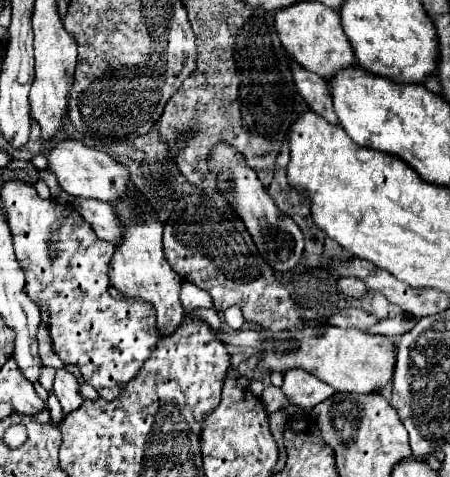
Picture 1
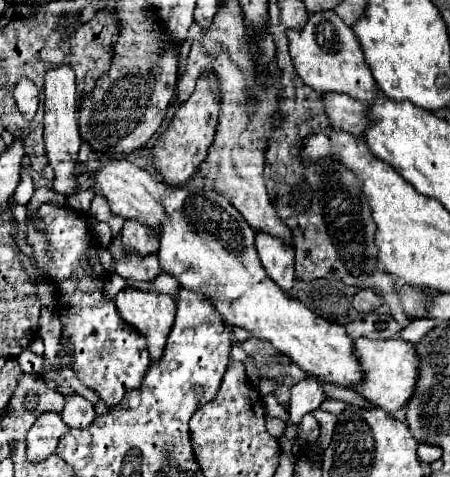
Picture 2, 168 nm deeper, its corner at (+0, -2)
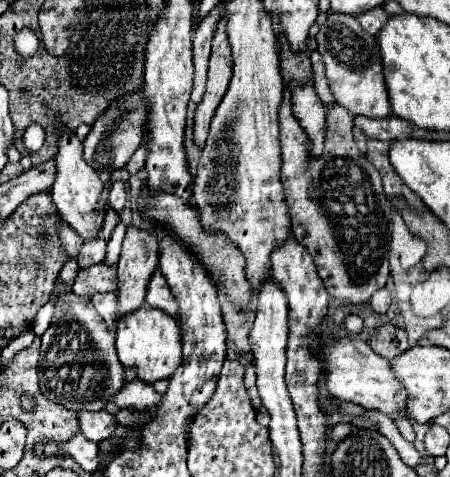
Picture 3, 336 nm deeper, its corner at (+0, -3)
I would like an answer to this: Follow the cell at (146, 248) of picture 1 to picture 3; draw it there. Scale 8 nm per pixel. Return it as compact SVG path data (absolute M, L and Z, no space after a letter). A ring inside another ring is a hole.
M147 306L117 322L115 346L121 364L125 368L135 368L135 380L141 380L145 384L155 384L157 380L169 380L183 362L181 330L177 320L167 316L165 312L151 310Z

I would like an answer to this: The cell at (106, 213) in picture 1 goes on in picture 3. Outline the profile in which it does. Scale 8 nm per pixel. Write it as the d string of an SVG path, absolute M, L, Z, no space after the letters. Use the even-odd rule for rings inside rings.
M159 270L151 278L151 284L147 288L145 304L151 306L151 308L157 308L157 310L163 310L165 314L169 314L173 318L179 318L179 306L175 302L175 296L171 294L171 290L167 286L167 280L163 280L163 274Z

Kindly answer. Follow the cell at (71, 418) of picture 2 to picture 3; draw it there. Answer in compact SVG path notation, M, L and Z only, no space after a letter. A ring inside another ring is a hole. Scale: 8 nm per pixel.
M85 410L79 412L79 424L81 424L81 434L95 444L109 440L119 426L115 414L109 414L105 410L101 410L101 412L85 412Z

